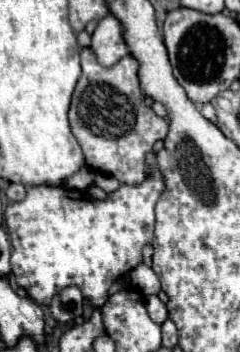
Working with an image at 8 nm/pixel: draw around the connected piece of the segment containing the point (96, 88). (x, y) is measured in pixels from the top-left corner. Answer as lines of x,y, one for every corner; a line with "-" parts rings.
91,48
81,50
83,74
73,92
69,122
79,140
87,166
101,174
115,176
121,184
141,184
147,178
145,154
153,144
167,136
167,120
159,118
147,104
139,88
139,62
127,54
115,66
105,68
97,62

